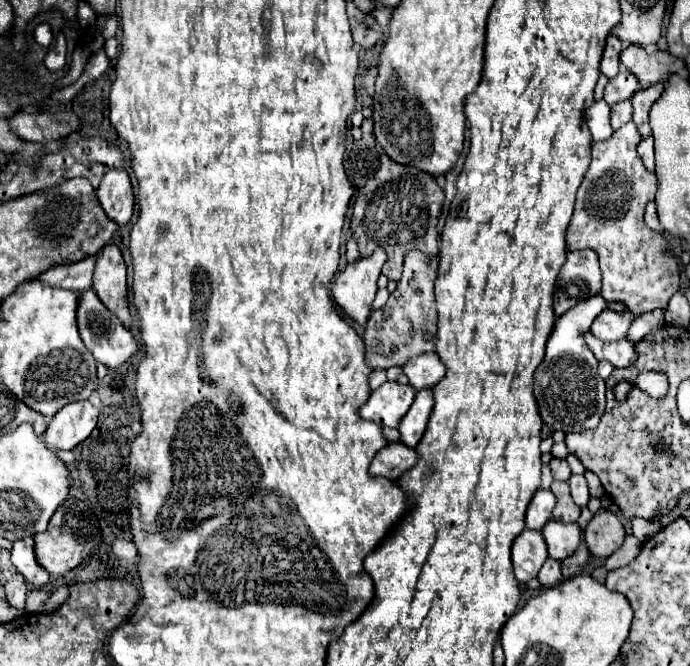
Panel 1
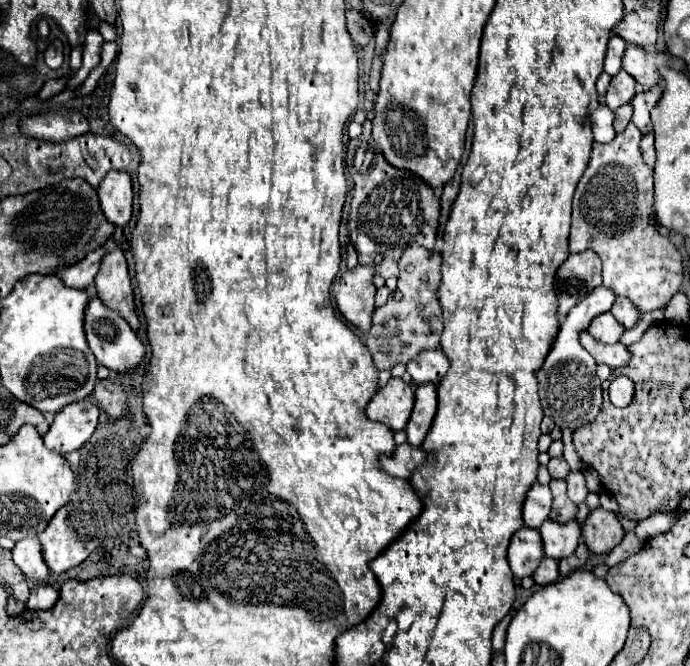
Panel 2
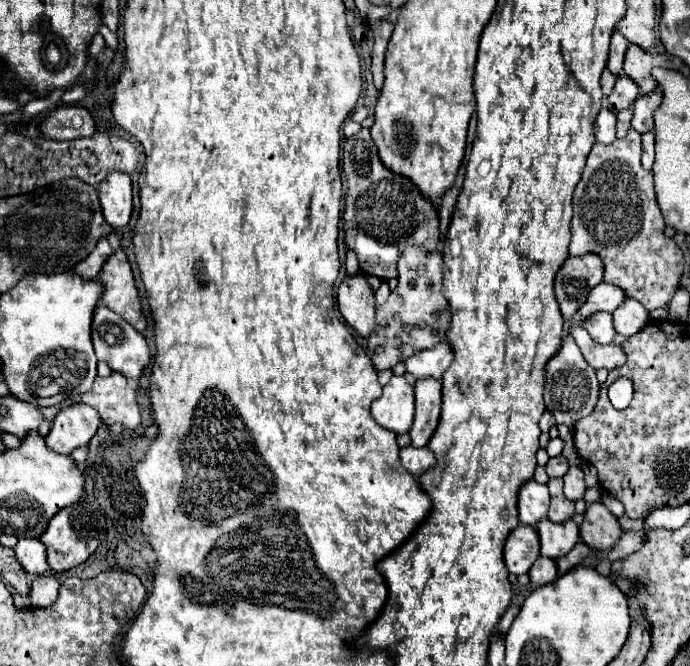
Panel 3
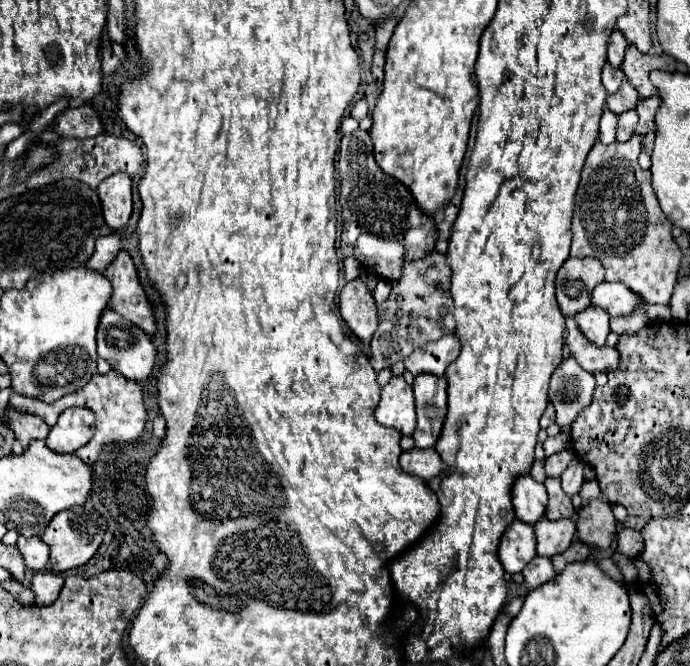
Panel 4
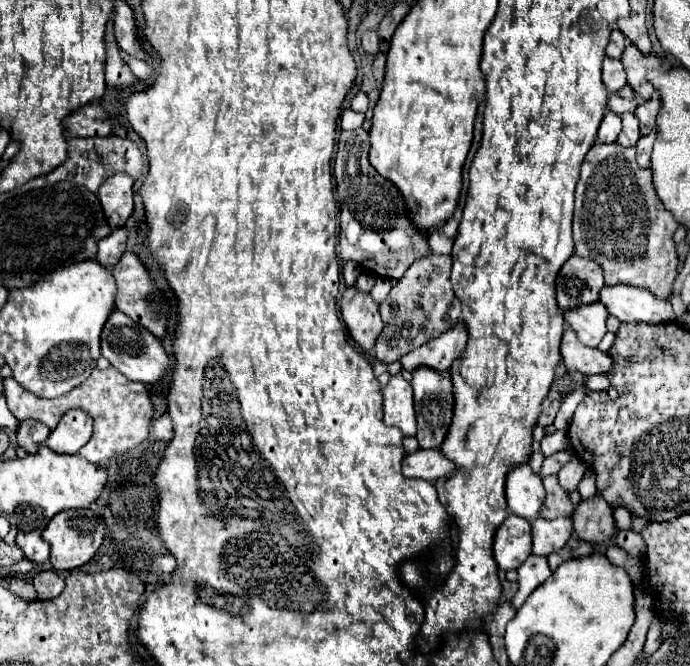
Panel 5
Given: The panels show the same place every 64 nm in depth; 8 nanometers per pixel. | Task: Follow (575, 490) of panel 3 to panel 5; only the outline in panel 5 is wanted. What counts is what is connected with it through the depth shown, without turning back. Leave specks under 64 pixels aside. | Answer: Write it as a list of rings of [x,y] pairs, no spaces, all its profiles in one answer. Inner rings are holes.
[[[574,458],[574,460],[570,460],[568,464],[564,464],[564,466],[560,468],[560,472],[558,472],[560,486],[562,486],[564,490],[568,490],[568,492],[570,492],[570,490],[576,490],[580,478],[584,476],[584,470],[586,470],[586,466],[584,466],[584,462],[582,462],[580,458]]]

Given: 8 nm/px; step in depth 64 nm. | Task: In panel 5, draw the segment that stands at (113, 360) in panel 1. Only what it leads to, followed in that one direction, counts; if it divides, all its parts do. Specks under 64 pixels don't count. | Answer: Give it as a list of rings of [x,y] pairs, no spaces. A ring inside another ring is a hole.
[[[118,310],[108,318],[108,324],[104,326],[102,356],[108,358],[108,362],[114,368],[118,368],[124,376],[128,376],[136,382],[144,382],[144,384],[160,382],[170,366],[170,358],[162,346],[162,340]]]

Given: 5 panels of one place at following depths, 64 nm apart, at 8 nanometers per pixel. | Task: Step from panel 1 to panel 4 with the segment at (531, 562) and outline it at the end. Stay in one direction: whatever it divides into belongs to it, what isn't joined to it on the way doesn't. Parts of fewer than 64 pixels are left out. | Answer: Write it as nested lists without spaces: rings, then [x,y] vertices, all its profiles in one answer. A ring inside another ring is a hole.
[[[514,520],[500,538],[498,558],[508,574],[520,572],[536,556],[536,536],[532,524]]]

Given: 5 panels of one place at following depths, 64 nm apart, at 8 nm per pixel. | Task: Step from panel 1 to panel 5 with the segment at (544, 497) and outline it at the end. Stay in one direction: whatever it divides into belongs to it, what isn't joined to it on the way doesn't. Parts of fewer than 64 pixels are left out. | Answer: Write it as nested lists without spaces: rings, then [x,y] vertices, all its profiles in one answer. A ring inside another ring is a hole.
[[[518,464],[506,474],[506,502],[512,514],[526,520],[538,516],[540,506],[544,504],[544,486],[542,478],[532,472],[528,464]]]

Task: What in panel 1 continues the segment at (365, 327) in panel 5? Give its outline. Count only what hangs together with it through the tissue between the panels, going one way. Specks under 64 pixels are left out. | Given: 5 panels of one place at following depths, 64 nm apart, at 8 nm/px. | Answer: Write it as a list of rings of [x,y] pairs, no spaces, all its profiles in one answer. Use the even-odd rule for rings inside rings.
[[[378,248],[370,258],[360,258],[354,264],[348,264],[334,280],[332,296],[336,304],[360,326],[366,326],[370,318],[372,302],[376,296],[376,280],[384,262],[386,252]]]

